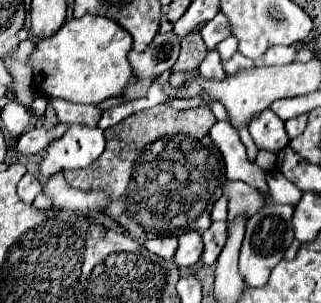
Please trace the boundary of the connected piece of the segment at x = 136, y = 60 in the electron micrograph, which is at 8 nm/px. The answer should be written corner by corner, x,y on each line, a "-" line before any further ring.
159,33
143,53
131,49
127,59
131,63
135,79
127,83
123,97
125,99
143,97
149,91
151,83
163,71
169,71
175,65
177,55
179,55
179,39
173,33
165,33
165,35

